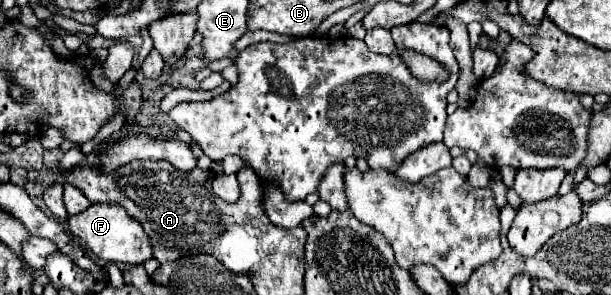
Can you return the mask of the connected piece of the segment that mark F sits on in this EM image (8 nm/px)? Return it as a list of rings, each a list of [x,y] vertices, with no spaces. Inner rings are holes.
[[[91,204],[87,210],[69,216],[67,220],[69,232],[85,244],[97,258],[113,264],[129,264],[137,266],[151,258],[151,242],[143,232],[141,224],[127,216],[127,212],[117,204]]]

